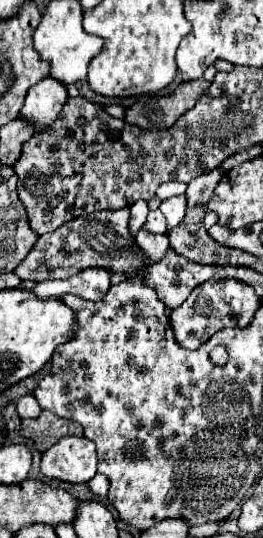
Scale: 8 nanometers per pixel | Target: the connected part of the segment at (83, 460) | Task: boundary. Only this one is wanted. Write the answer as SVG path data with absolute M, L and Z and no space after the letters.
M62 437L42 453L40 471L48 479L66 483L88 483L96 475L96 449L86 437Z

